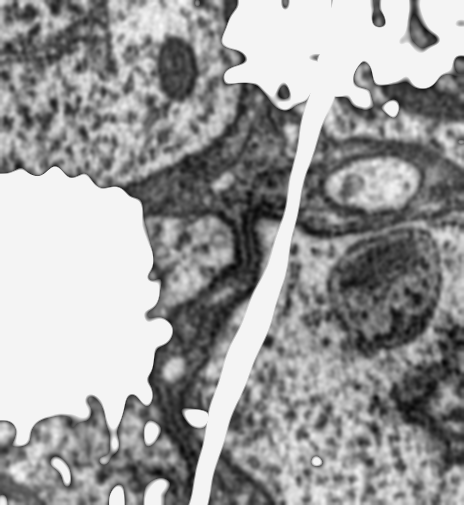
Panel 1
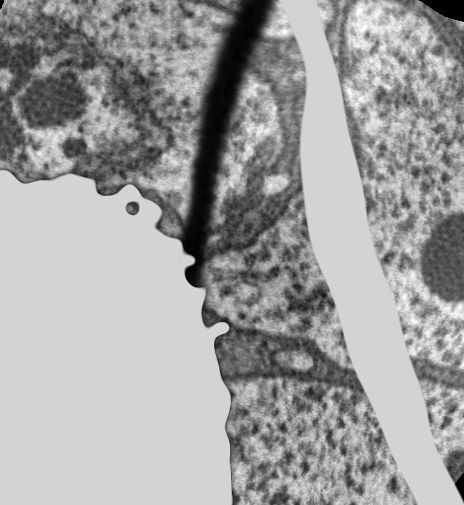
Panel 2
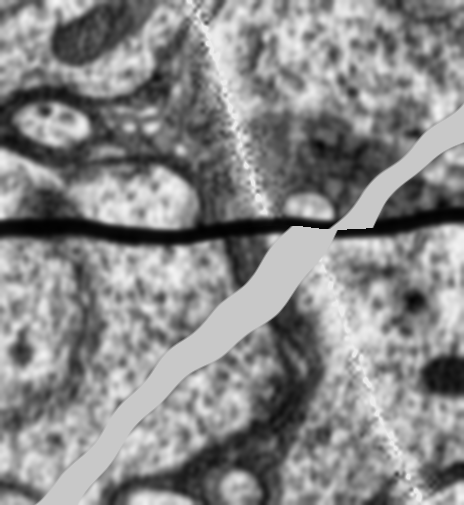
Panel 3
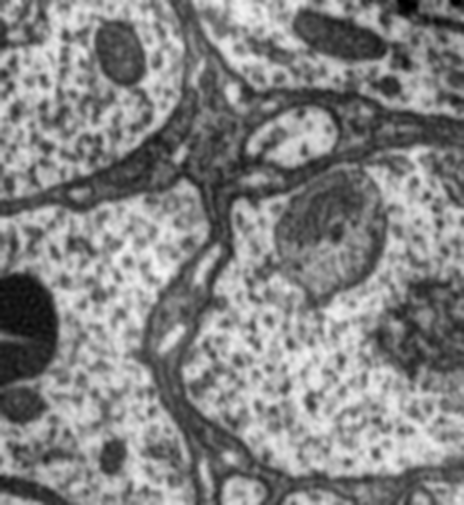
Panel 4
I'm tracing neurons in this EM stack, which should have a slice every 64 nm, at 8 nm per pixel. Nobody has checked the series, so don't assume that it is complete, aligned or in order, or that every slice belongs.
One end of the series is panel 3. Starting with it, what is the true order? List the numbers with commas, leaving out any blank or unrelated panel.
3, 2, 1, 4

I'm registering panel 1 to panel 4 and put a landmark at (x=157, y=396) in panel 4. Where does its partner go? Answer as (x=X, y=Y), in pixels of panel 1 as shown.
(x=167, y=418)

